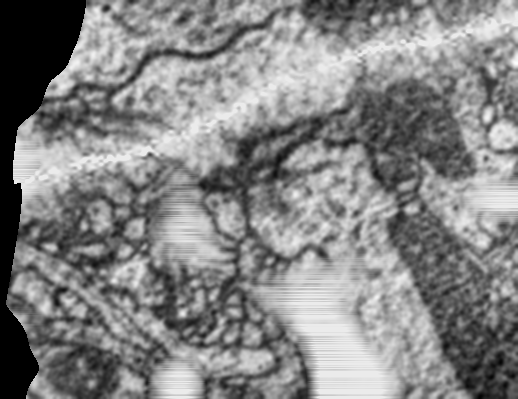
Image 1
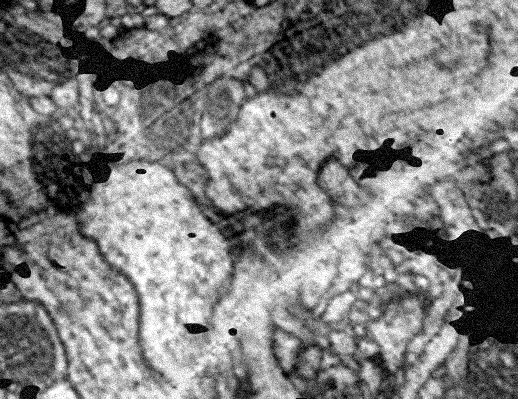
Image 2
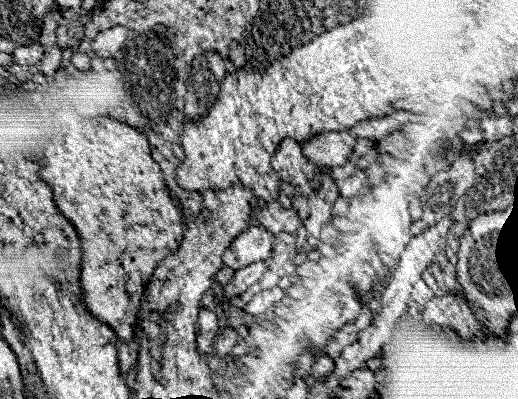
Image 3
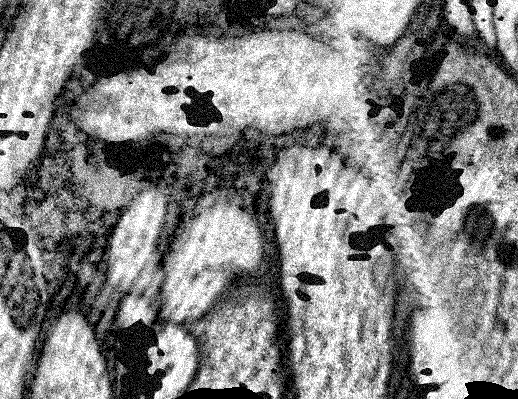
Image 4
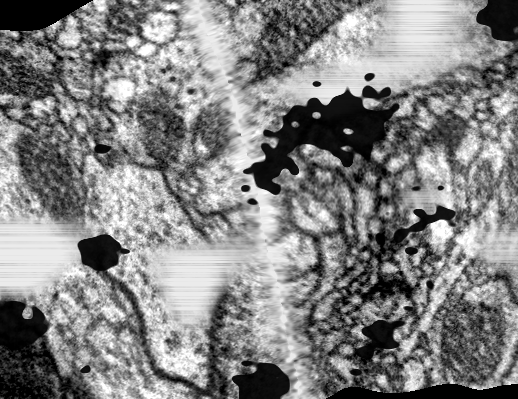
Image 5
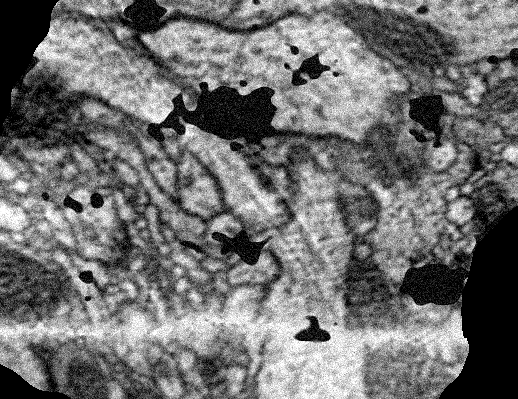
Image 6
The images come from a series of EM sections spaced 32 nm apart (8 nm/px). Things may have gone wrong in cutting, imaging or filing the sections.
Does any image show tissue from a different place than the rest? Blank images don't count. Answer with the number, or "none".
4

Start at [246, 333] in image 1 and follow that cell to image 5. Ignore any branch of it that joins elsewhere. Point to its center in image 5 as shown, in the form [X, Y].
[406, 180]

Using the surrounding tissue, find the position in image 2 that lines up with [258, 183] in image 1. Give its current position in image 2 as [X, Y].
[266, 243]

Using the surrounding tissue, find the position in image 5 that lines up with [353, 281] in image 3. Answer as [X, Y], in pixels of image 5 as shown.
[404, 283]

